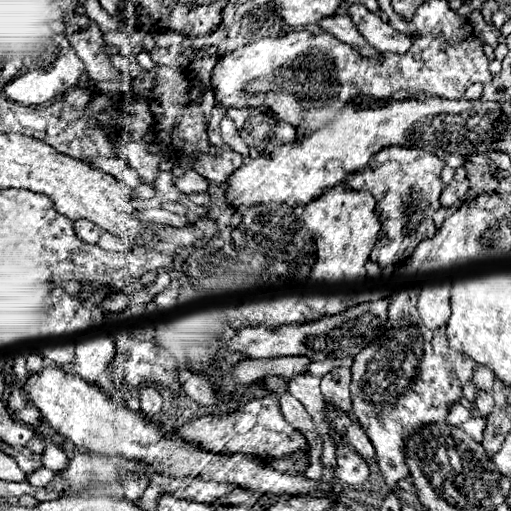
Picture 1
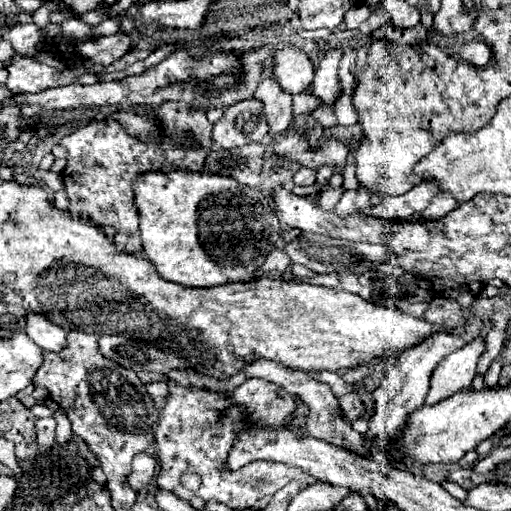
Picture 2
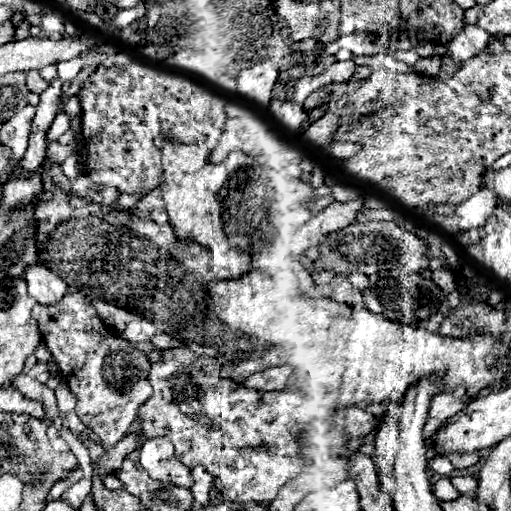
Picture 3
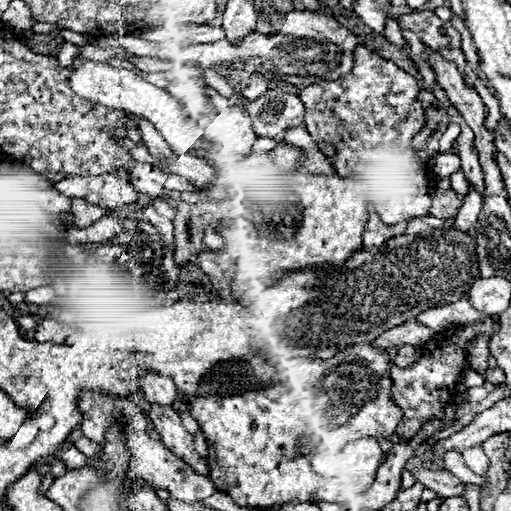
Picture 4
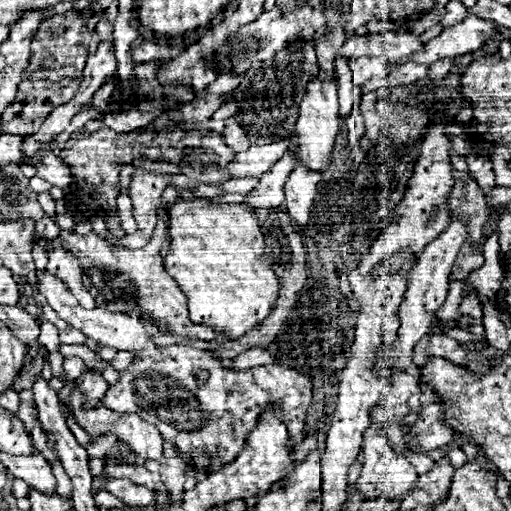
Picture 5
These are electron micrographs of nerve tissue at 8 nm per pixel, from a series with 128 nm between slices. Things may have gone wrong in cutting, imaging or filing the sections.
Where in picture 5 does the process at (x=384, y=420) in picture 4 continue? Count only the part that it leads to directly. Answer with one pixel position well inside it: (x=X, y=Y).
(x=208, y=423)

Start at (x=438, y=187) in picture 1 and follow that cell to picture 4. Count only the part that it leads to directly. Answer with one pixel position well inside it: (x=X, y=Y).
(x=373, y=113)

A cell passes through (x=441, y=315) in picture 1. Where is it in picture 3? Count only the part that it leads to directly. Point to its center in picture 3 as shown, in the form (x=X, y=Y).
(x=44, y=286)

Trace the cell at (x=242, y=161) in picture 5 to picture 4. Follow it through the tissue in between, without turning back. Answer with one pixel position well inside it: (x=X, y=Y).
(x=117, y=89)

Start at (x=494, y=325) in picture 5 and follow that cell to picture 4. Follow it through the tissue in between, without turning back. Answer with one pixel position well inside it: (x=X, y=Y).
(x=42, y=296)

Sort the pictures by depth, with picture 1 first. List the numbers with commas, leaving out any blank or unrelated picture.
1, 2, 3, 4, 5

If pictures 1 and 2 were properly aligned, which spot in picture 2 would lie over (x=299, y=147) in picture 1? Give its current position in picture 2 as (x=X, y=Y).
(x=212, y=131)

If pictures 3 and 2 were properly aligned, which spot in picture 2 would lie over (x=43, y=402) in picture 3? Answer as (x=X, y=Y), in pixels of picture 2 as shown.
(x=37, y=424)

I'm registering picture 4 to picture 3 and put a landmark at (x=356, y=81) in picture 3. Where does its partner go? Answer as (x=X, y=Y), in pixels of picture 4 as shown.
(x=146, y=70)

